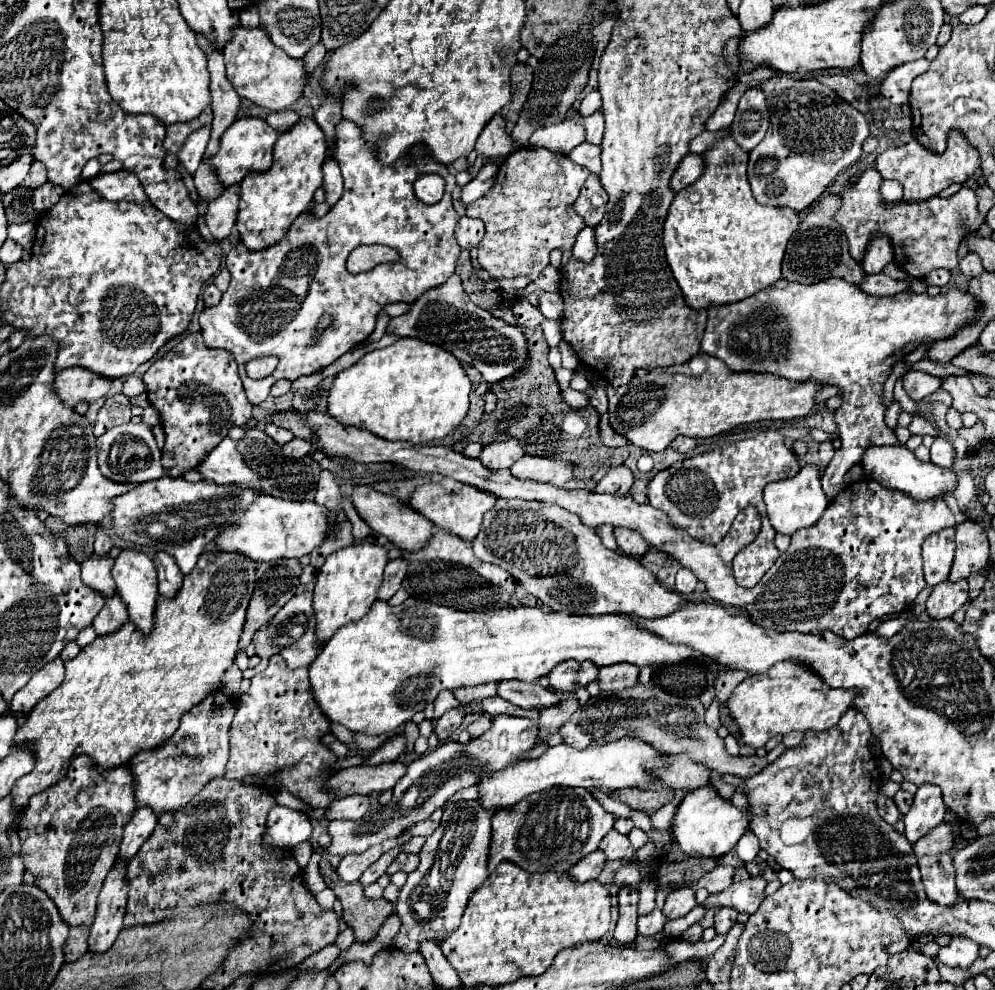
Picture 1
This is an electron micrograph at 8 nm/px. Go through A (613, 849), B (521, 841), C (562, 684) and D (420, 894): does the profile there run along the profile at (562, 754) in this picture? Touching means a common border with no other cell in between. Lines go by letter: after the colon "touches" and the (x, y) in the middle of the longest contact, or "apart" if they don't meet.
A: apart
B: touches (542, 790)
C: apart
D: touches (483, 806)

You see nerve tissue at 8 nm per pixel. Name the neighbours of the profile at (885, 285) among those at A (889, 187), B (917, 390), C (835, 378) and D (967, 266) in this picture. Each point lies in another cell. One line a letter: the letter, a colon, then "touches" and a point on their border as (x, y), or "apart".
A: apart
B: apart
C: touches (879, 294)
D: apart

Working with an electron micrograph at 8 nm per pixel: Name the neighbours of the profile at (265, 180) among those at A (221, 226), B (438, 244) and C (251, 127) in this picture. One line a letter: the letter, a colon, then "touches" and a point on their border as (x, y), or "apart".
A: touches (238, 205)
B: touches (273, 244)
C: touches (270, 165)

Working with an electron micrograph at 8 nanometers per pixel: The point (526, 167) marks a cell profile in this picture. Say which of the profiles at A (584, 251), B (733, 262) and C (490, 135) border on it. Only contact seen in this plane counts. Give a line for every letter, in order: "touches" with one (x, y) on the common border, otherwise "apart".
A: touches (576, 237)
B: apart
C: touches (509, 154)

